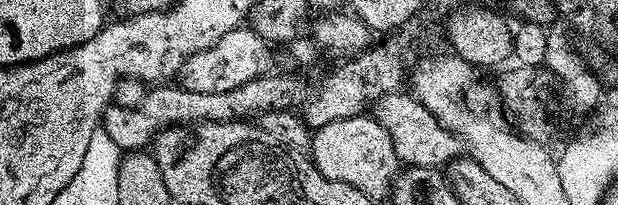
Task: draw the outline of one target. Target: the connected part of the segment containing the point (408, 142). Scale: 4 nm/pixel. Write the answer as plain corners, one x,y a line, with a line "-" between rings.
404,90
379,97
371,114
379,121
379,125
383,125
383,129
387,129
387,133
391,133
395,153
402,164
441,169
462,154
462,140
444,128
418,99

